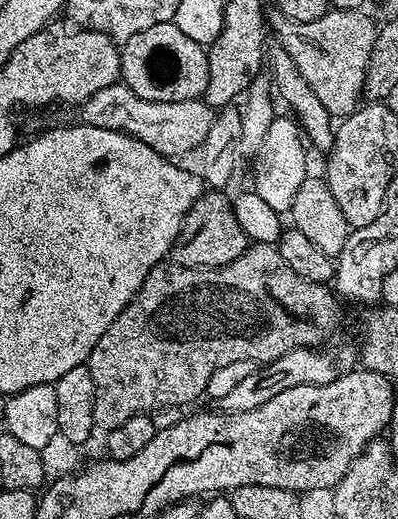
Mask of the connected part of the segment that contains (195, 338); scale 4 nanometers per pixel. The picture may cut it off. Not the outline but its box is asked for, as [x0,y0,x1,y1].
[88,244,343,431]

